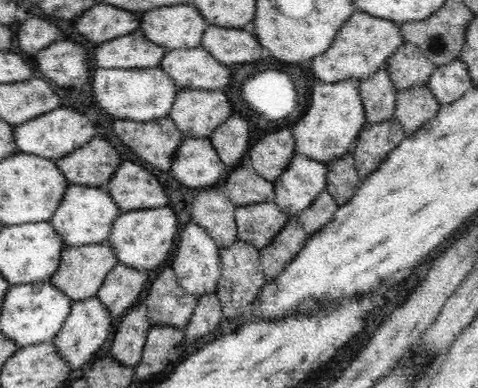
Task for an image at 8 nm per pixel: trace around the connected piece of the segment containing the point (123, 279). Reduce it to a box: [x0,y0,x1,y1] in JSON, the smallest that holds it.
[95,263,148,320]

